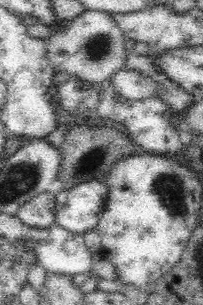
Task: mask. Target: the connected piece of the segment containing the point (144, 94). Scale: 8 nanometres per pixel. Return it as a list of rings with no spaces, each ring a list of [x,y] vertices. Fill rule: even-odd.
[[[120,69],[111,78],[114,89],[125,98],[132,100],[143,100],[155,96],[157,90],[154,80],[134,70]]]

